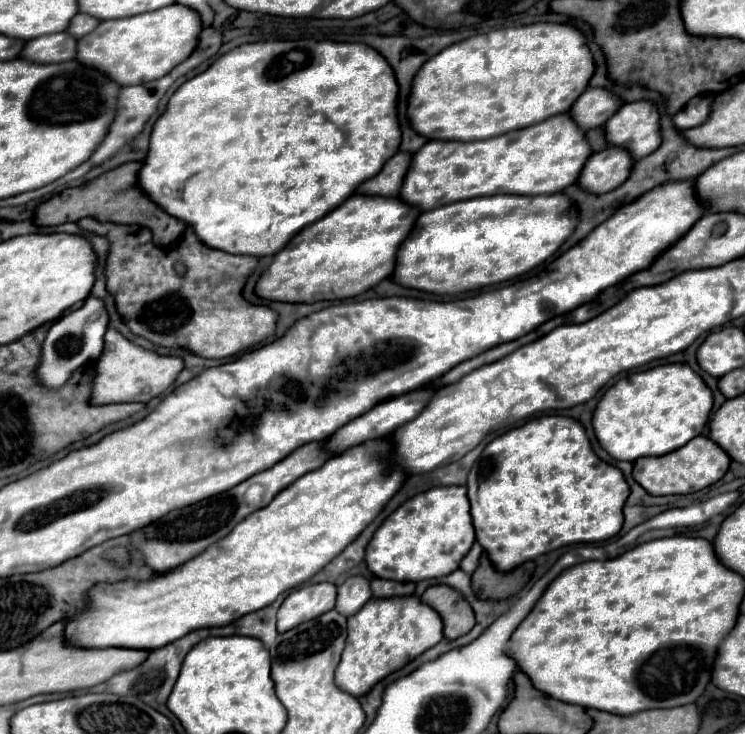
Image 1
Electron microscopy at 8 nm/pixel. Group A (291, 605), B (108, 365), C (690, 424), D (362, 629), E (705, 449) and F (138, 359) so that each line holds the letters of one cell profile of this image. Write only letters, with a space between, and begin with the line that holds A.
A
B F
C
D
E

